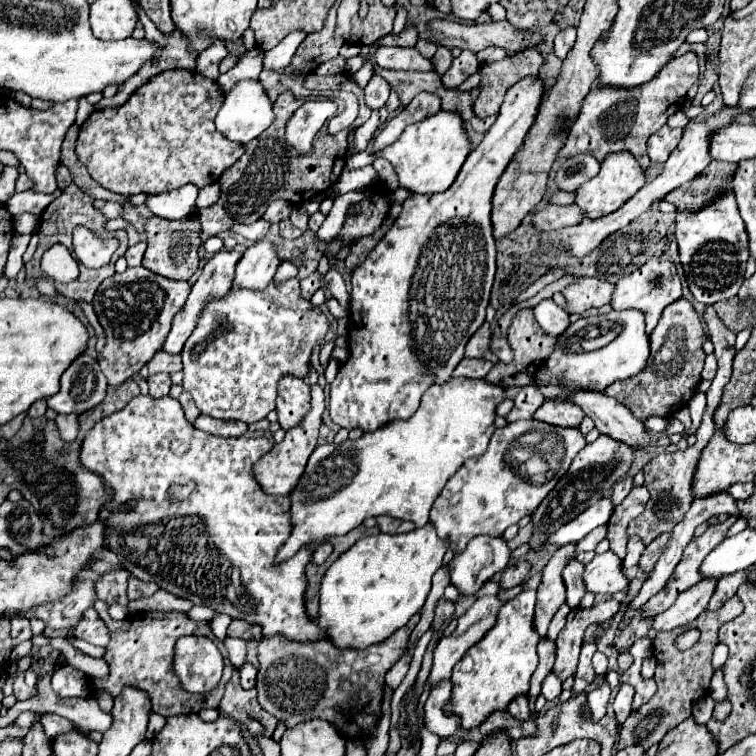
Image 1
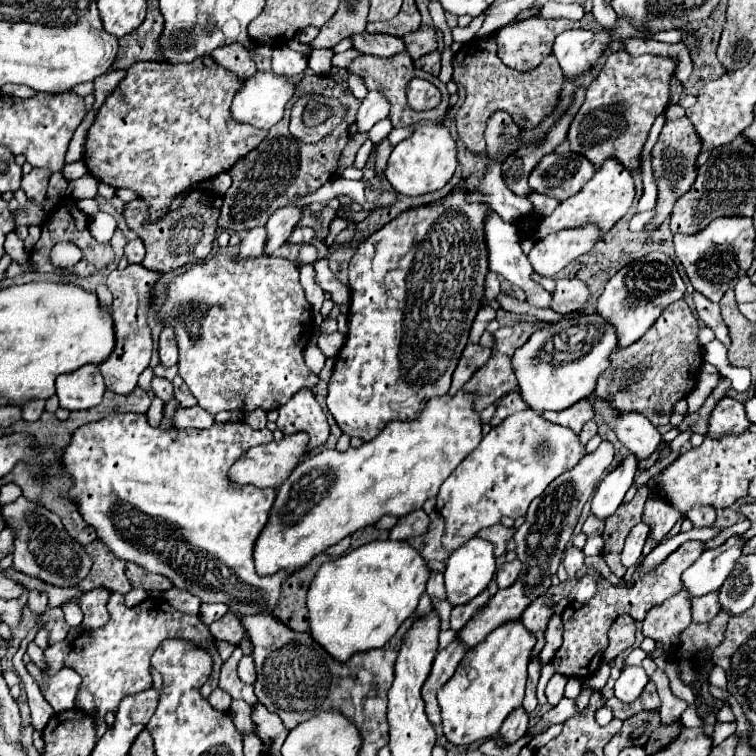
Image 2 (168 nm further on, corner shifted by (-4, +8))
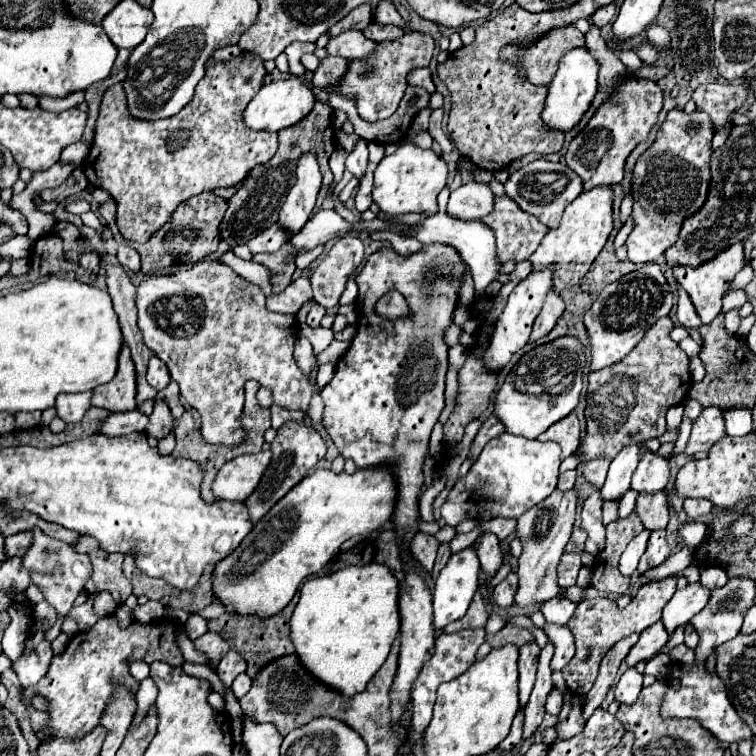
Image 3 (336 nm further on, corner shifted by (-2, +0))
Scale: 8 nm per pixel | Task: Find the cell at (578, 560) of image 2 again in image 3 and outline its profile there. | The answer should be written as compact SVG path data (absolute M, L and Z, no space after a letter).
M564 554L558 564L558 584L564 588L574 586L580 568L582 568L580 554Z

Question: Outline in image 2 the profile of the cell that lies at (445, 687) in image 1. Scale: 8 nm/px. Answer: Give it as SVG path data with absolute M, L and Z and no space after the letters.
M454 638L446 648L442 648L432 664L432 670L422 686L422 698L426 704L426 716L432 722L434 728L440 728L440 712L438 712L438 702L436 702L436 690L450 680L450 676L456 672L460 660L466 656L470 648L460 642L458 638Z

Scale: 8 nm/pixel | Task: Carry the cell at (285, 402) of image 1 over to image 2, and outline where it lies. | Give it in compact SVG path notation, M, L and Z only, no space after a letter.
M302 390L294 394L282 408L278 408L278 412L280 416L276 424L278 424L278 430L284 432L284 436L296 434L296 432L306 432L310 436L306 454L320 448L328 440L330 426L326 422L326 416L320 404L316 402L310 390Z

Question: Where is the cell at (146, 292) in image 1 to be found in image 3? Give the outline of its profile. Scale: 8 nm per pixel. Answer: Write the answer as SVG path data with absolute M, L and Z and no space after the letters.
M122 344L122 352L118 356L118 372L116 376L98 386L92 396L92 406L106 408L110 412L126 412L136 408L136 372L134 372L132 356L128 346Z

